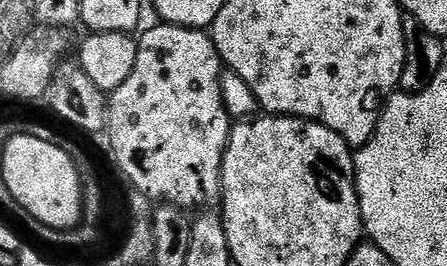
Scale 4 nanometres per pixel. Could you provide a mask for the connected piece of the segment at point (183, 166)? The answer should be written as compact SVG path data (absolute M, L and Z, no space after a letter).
M166 22L156 23L156 28L148 30L144 36L138 37L139 53L137 54L137 66L133 66L133 74L117 86L117 90L110 93L107 102L107 126L105 131L109 136L111 148L109 151L110 158L115 159L115 164L119 167L119 172L132 185L134 191L145 194L152 202L162 202L171 204L174 208L184 210L207 210L212 207L211 204L220 199L221 189L223 186L223 155L227 149L227 143L231 137L233 121L225 110L225 102L221 98L221 78L225 71L225 65L214 42L211 41L210 35L206 31L198 28L182 28L176 24Z

